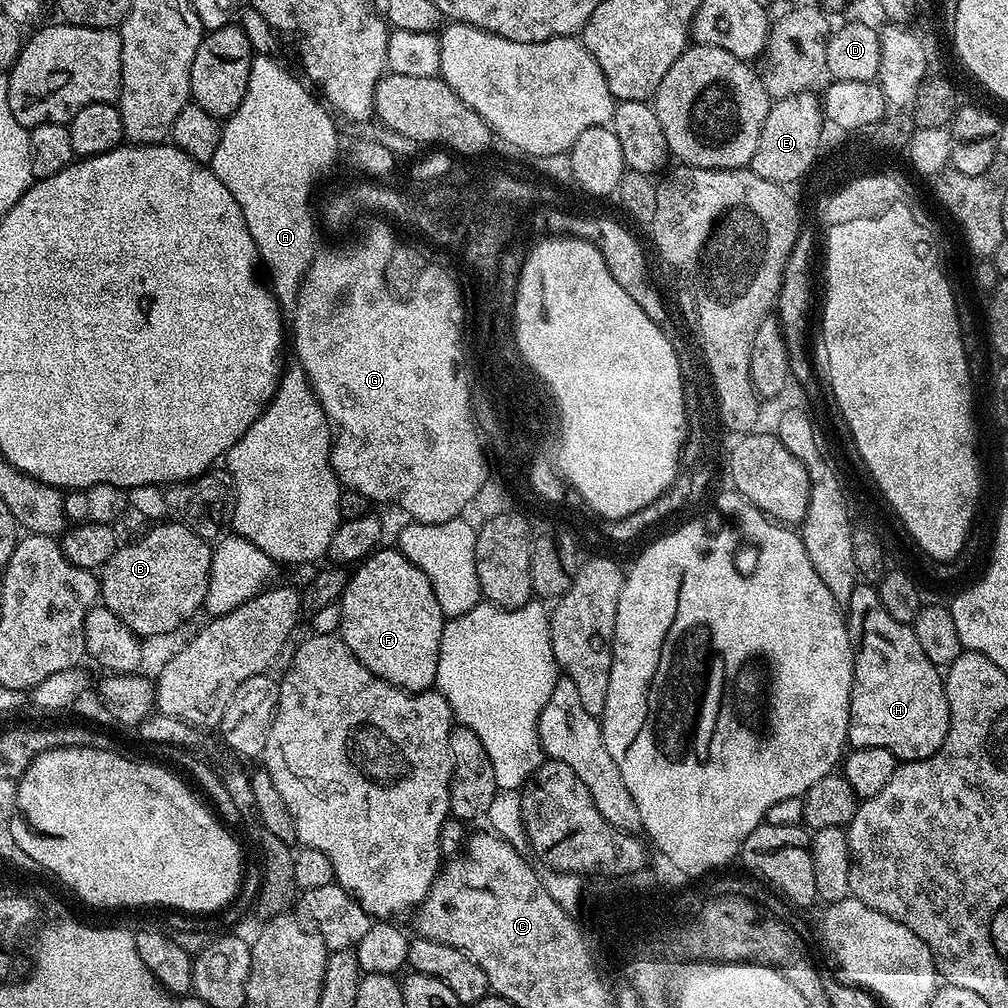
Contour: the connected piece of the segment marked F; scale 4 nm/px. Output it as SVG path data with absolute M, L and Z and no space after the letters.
M395 547L384 548L365 556L355 565L348 577L344 595L338 601L340 608L340 629L338 635L346 647L378 678L403 688L405 692L426 692L436 683L438 654L442 646L442 630L446 617L439 608L430 580L403 553Z

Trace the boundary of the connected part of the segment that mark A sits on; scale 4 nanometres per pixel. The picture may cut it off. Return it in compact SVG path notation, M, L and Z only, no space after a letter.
M253 55L252 65L250 66L250 78L246 86L246 94L242 98L242 102L238 106L238 110L230 117L223 121L220 129L220 141L218 142L218 150L214 150L214 158L211 162L212 173L219 178L222 186L226 186L226 190L230 190L230 194L234 194L234 202L238 202L238 210L242 210L242 218L246 218L246 230L250 230L250 238L254 238L254 246L260 255L259 263L268 267L268 276L266 272L266 280L272 289L272 295L276 297L281 309L288 310L295 305L298 294L300 293L300 284L304 280L305 273L308 272L308 265L311 264L313 256L318 251L318 233L313 230L309 223L309 199L317 191L316 183L320 180L320 175L331 166L336 160L336 155L340 152L340 136L336 133L336 124L332 121L333 113L321 101L315 100L310 93L304 89L305 81L303 79L295 80L282 65L276 60L271 60L268 56Z

